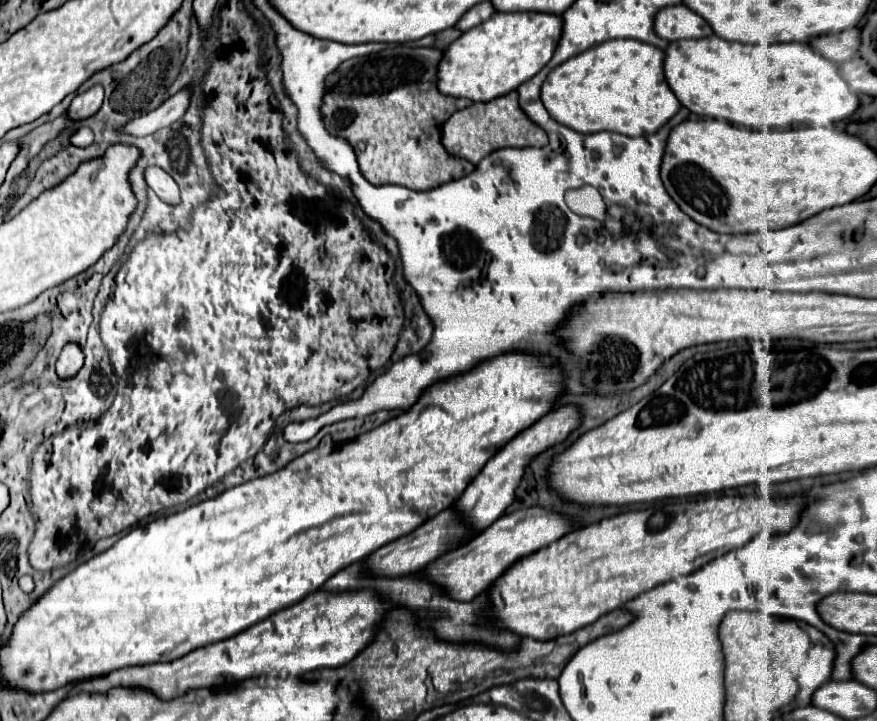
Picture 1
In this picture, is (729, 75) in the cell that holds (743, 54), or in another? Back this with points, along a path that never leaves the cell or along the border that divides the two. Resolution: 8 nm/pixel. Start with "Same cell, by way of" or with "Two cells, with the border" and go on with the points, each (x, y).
Same cell, by way of (737, 65)

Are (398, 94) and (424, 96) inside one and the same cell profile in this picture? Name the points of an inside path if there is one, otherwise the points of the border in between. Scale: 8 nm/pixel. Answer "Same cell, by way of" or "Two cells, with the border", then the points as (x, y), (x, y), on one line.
Same cell, by way of (416, 96)

